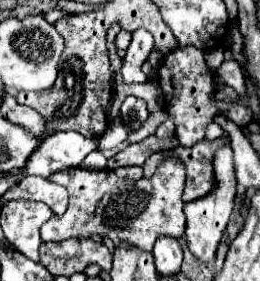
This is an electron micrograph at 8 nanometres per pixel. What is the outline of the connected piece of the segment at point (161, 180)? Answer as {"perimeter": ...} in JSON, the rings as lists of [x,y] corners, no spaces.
{"perimeter":[[[166,158],[166,160],[160,164],[158,172],[156,172],[152,178],[128,180],[128,178],[118,178],[112,170],[84,170],[84,168],[68,168],[66,172],[54,172],[54,174],[50,176],[50,180],[52,180],[52,182],[56,182],[56,184],[62,184],[64,188],[68,188],[68,192],[70,192],[70,206],[68,206],[66,214],[62,214],[62,216],[54,216],[54,218],[50,218],[50,220],[42,226],[42,242],[60,242],[60,240],[66,240],[66,238],[90,238],[92,234],[102,236],[102,234],[106,232],[106,236],[114,242],[114,246],[118,246],[122,240],[126,240],[126,242],[130,242],[130,244],[134,244],[134,246],[138,246],[138,248],[146,248],[146,250],[150,252],[150,248],[154,246],[154,240],[156,240],[158,236],[174,236],[174,238],[180,238],[180,236],[184,234],[184,212],[182,212],[184,202],[182,202],[182,190],[184,190],[186,170],[182,168],[182,162],[180,162],[180,160],[176,160],[176,158]]]}

